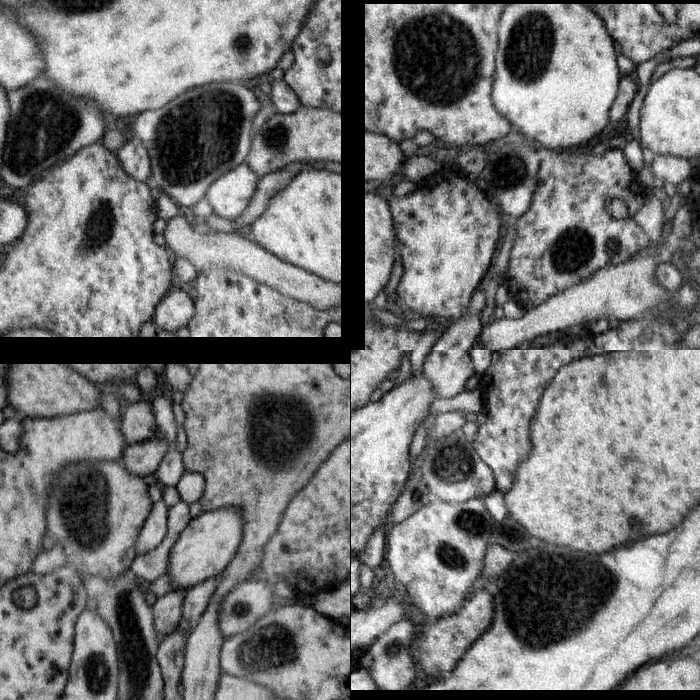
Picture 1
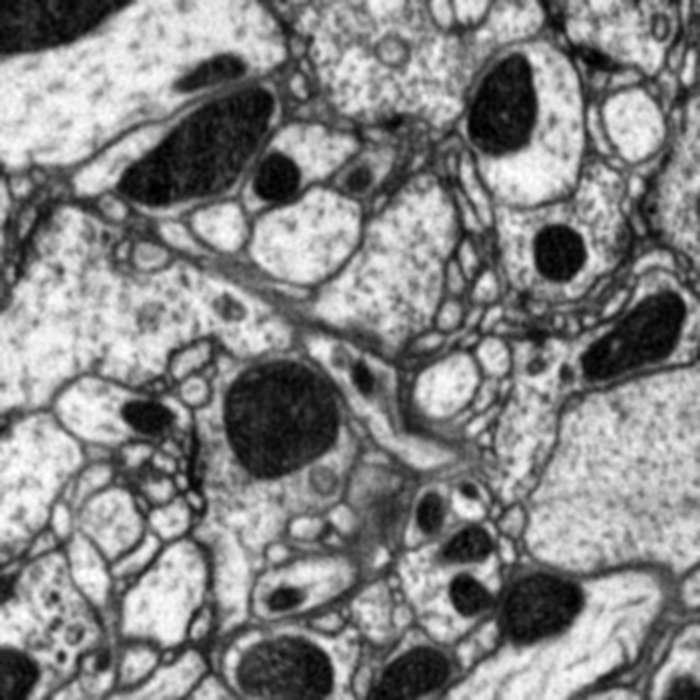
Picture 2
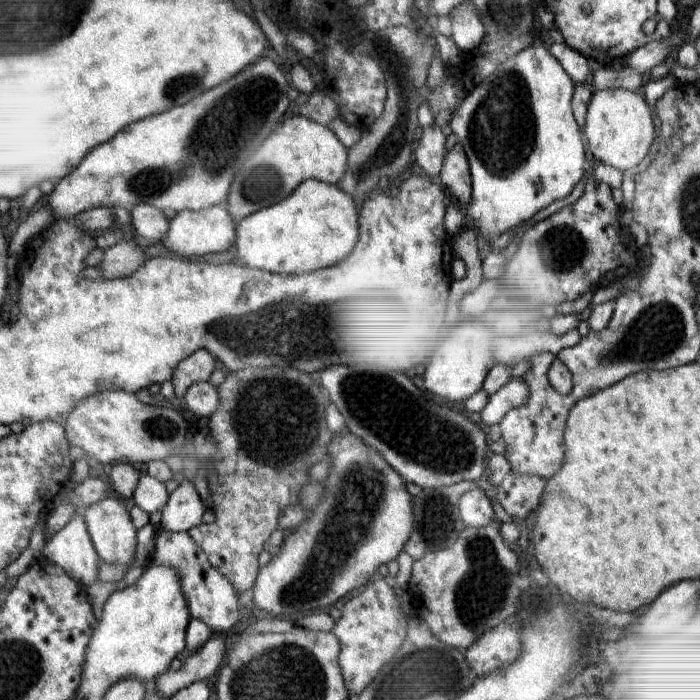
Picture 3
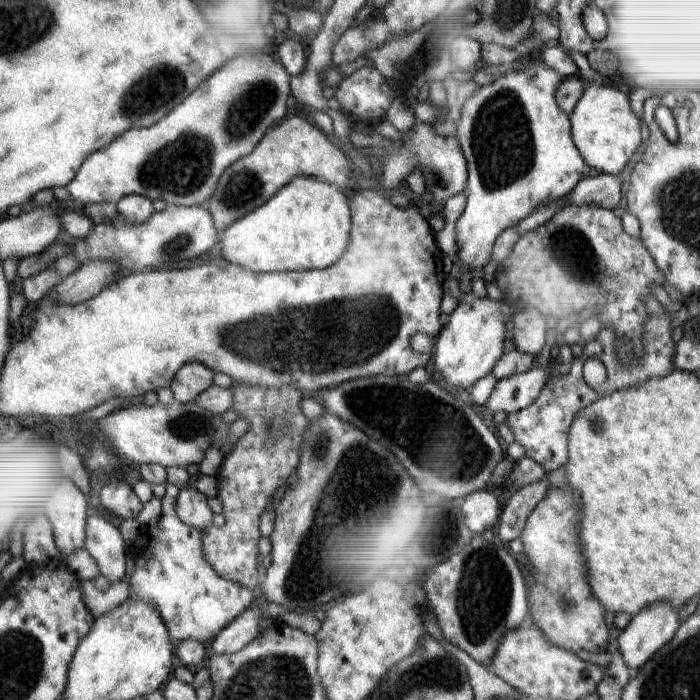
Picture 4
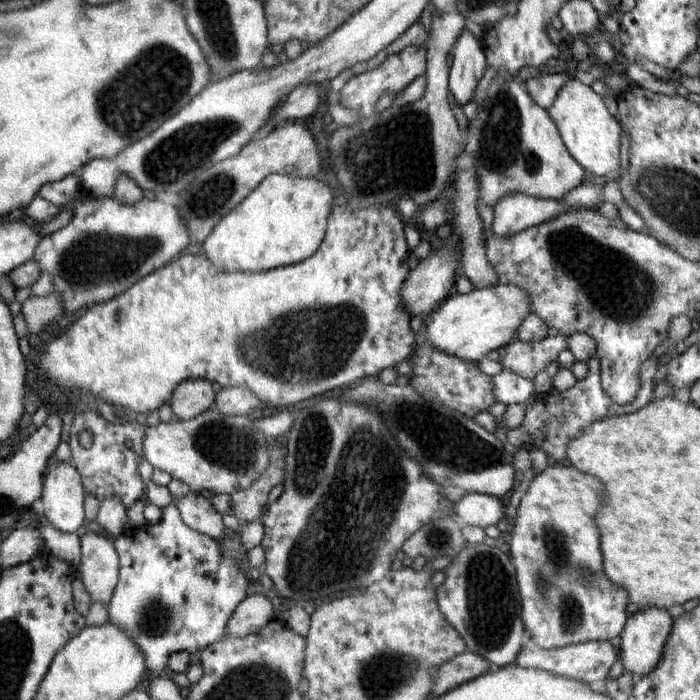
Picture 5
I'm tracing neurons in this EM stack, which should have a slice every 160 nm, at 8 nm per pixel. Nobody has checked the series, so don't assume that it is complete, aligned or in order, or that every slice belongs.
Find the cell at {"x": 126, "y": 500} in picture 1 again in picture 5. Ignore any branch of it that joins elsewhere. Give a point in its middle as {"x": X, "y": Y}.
{"x": 100, "y": 569}

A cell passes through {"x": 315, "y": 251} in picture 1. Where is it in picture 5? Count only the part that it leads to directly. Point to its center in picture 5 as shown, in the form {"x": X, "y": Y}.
{"x": 285, "y": 221}

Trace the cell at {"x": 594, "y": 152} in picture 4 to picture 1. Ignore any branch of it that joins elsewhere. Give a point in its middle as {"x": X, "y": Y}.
{"x": 683, "y": 115}

